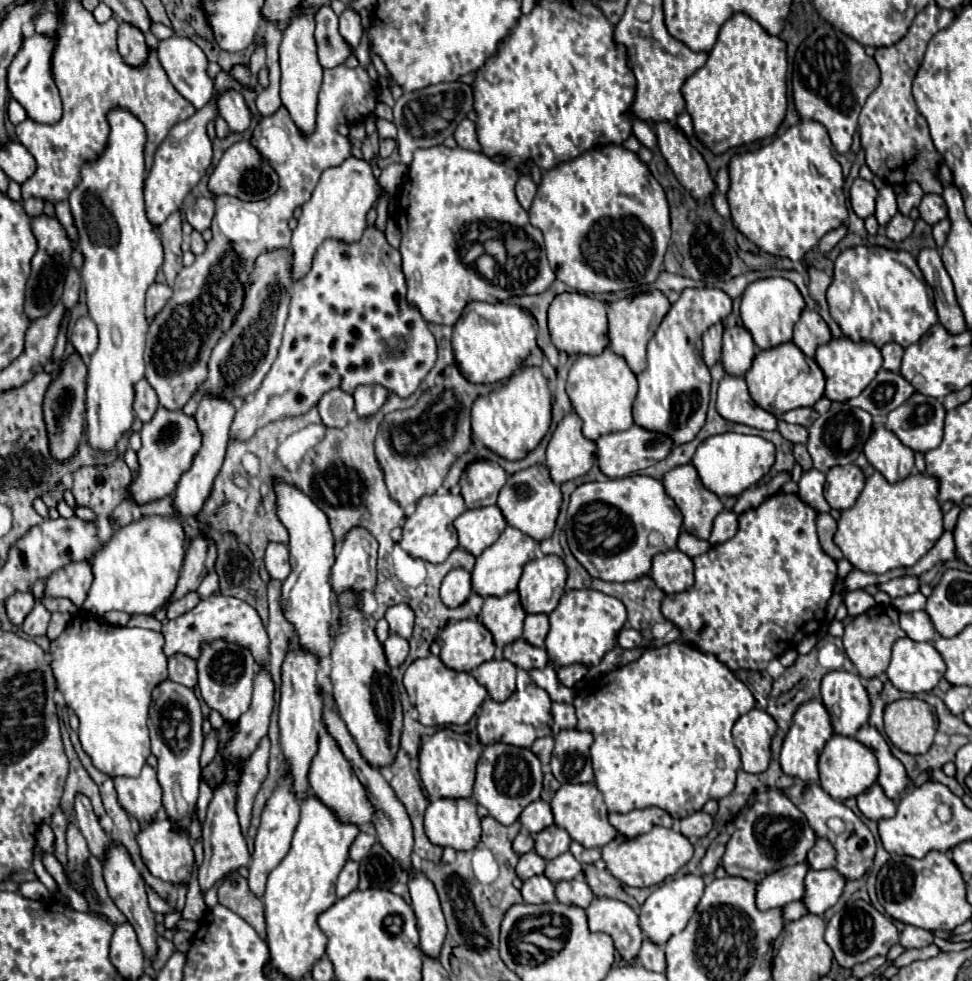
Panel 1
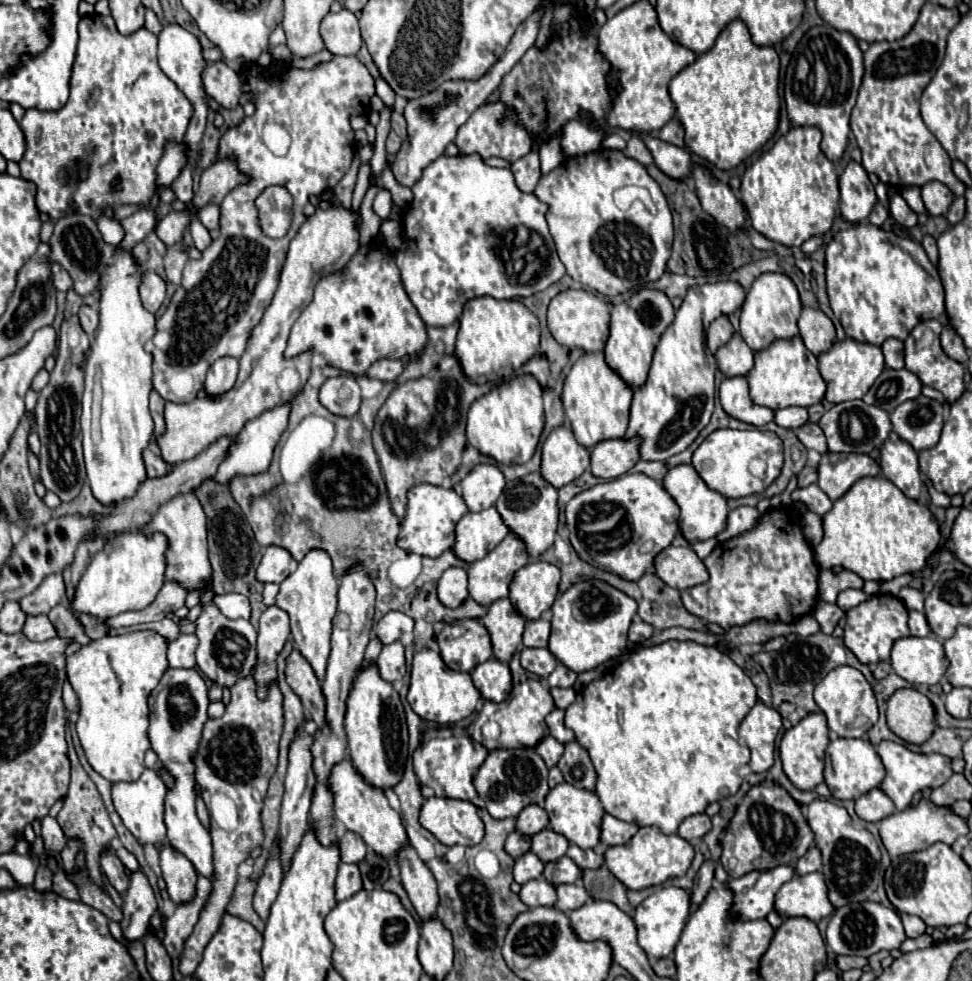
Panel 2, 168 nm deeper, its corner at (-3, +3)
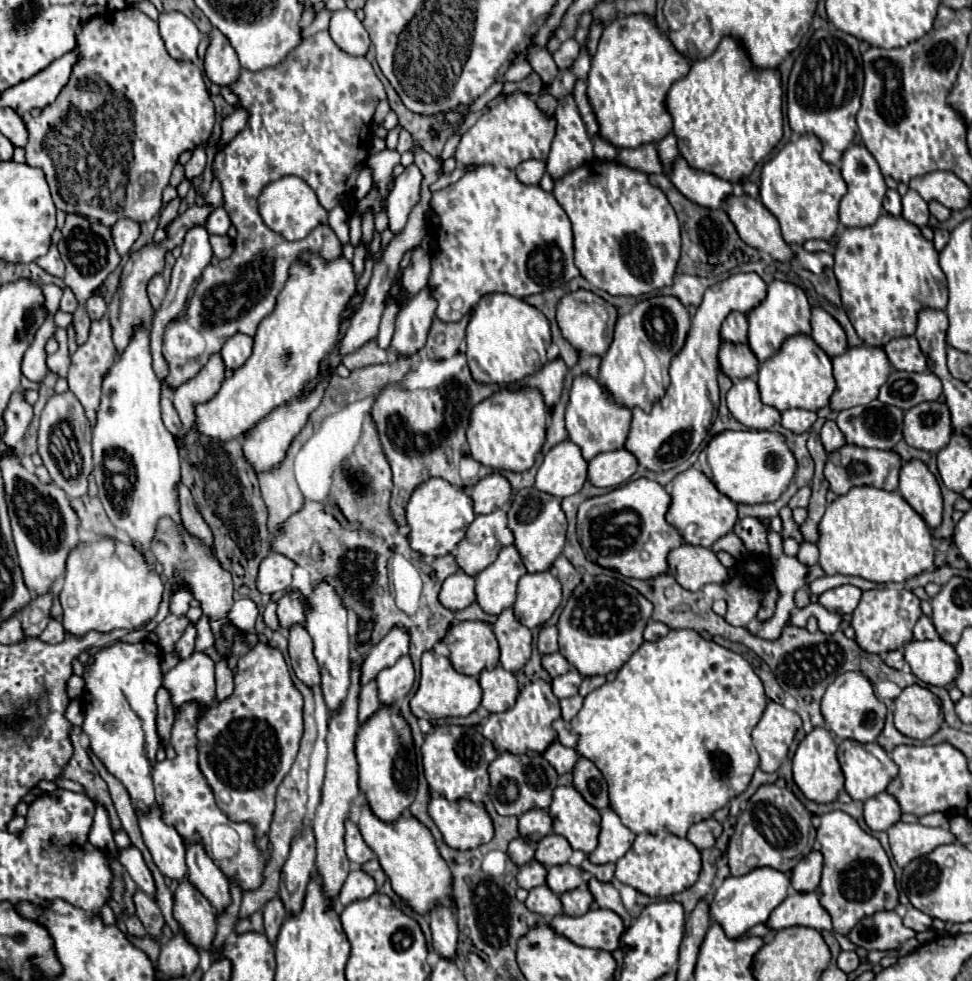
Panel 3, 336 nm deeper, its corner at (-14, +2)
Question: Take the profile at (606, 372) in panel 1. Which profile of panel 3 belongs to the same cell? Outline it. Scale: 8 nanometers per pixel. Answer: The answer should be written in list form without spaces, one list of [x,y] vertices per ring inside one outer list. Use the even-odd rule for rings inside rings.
[[[588,375],[574,379],[570,401],[566,405],[566,431],[568,439],[576,443],[582,451],[582,457],[590,461],[598,453],[622,449],[626,443],[626,433],[630,431],[630,409],[616,405],[600,387],[600,383]]]

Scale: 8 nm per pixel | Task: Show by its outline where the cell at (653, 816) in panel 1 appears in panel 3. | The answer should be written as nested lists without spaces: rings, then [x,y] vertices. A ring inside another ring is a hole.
[[[606,809],[600,815],[602,821],[600,821],[598,847],[594,849],[594,853],[588,855],[588,859],[596,865],[616,863],[630,849],[636,835],[630,829],[626,829],[626,825],[622,825],[620,817],[612,809]]]

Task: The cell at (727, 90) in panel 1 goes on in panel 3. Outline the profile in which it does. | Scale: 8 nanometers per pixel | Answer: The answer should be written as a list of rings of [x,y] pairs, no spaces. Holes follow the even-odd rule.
[[[724,37],[712,57],[694,61],[690,73],[670,87],[666,111],[672,117],[680,157],[696,171],[738,183],[782,139],[780,73],[778,69],[754,69],[740,43]]]

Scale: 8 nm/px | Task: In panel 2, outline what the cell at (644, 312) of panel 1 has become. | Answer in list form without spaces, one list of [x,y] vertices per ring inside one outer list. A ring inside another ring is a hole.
[[[643,288],[635,292],[627,302],[621,302],[611,308],[611,334],[605,344],[605,360],[611,368],[615,368],[623,380],[627,380],[631,386],[643,384],[647,378],[653,350],[659,342],[659,336],[665,332],[665,328],[675,318],[673,304],[665,292]]]

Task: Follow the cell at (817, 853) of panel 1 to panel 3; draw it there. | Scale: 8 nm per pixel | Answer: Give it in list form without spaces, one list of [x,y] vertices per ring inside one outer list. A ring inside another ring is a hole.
[[[810,851],[790,873],[790,885],[796,891],[810,893],[818,889],[822,873],[822,853],[820,851]]]

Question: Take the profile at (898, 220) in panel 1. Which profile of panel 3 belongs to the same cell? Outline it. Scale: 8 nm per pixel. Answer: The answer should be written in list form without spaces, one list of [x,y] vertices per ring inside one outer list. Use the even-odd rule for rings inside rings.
[[[908,189],[908,193],[902,197],[902,205],[904,205],[904,211],[902,211],[904,219],[908,219],[918,227],[924,227],[928,223],[928,217],[930,217],[928,203],[916,191]]]

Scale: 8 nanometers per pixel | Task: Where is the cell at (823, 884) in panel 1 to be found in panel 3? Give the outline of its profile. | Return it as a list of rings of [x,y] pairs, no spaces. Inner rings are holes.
[[[790,891],[786,901],[782,901],[782,905],[778,905],[778,909],[774,909],[774,913],[770,913],[766,921],[766,927],[770,931],[796,927],[796,925],[812,927],[818,931],[828,929],[835,935],[842,950],[856,951],[858,948],[847,937],[834,933],[830,915],[826,913],[826,909],[822,909],[822,905],[818,905],[818,891],[814,893]]]

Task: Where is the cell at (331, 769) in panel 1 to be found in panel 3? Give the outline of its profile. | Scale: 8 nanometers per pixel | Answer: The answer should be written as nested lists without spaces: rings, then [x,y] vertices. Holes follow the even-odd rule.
[[[364,803],[358,827],[366,845],[378,855],[378,861],[388,875],[394,893],[402,899],[402,905],[412,907],[418,915],[428,915],[434,907],[452,901],[452,873],[440,857],[432,833],[418,819],[404,813],[394,825],[386,825],[384,821],[378,821]]]

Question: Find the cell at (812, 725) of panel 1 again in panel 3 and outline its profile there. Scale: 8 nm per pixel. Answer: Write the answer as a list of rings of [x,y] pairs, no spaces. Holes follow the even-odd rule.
[[[824,727],[814,729],[798,745],[794,755],[794,781],[798,789],[804,793],[804,797],[814,803],[832,803],[836,801],[838,793],[844,789],[844,775],[836,759],[836,743],[828,729]]]

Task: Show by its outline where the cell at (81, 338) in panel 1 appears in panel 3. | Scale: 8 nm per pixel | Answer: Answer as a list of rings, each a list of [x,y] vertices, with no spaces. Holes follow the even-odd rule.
[[[100,295],[88,297],[88,301],[86,301],[86,311],[88,311],[90,321],[100,319],[100,317],[106,313],[106,309],[108,309],[108,305],[106,305],[106,301],[104,301]]]

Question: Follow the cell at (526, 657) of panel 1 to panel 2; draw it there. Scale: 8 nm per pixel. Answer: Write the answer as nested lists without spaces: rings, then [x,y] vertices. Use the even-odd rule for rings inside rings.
[[[523,648],[521,666],[541,678],[547,678],[555,670],[555,656],[547,648]]]

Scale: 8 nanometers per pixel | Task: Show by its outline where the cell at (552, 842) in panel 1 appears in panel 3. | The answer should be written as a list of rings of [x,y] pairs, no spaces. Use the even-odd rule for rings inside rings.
[[[546,835],[536,849],[536,861],[542,863],[544,867],[552,867],[552,865],[562,865],[568,863],[572,855],[572,847],[564,837],[558,835]]]

